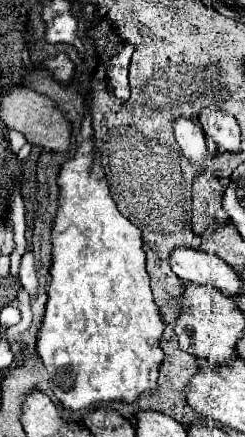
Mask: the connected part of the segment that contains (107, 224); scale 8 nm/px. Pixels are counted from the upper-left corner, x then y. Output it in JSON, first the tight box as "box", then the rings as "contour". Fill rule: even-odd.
{"box":[37,118,165,412],"contour":[[[91,118],[83,120],[77,142],[77,154],[73,156],[73,160],[63,164],[59,174],[61,196],[51,234],[53,266],[49,270],[49,300],[37,338],[37,352],[49,372],[51,390],[61,400],[63,408],[71,412],[113,400],[133,404],[135,400],[139,400],[139,396],[155,394],[159,366],[165,358],[161,350],[161,334],[165,330],[165,322],[149,288],[145,252],[141,248],[141,232],[117,210],[109,194],[109,186],[103,178],[99,160],[93,158]]]}

